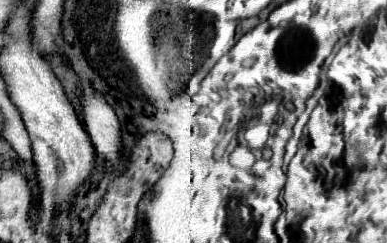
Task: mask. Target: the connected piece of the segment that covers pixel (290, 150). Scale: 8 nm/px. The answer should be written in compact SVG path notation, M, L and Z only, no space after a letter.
M298 133L295 136L292 136L285 148L285 154L284 154L284 164L283 164L283 169L284 171L287 171L287 166L290 163L291 159L294 157L298 150L298 146L300 144L300 141L298 141Z

